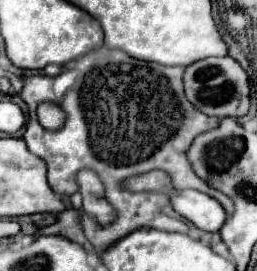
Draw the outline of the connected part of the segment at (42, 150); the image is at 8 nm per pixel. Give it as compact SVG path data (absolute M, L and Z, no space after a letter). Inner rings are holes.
M100 47L76 59L76 81L58 99L54 93L54 79L48 75L22 75L24 87L18 93L26 101L30 117L24 141L28 149L42 157L48 165L48 183L54 193L66 203L78 191L76 175L80 169L92 169L100 177L106 199L118 211L116 223L100 227L82 213L82 227L94 249L102 251L120 237L140 227L154 227L162 231L182 231L182 227L162 227L162 207L168 205L164 193L132 193L122 189L122 183L134 175L148 173L154 169L166 171L172 179L174 189L196 189L214 197L228 217L234 213L230 197L214 191L210 185L198 179L186 159L186 151L194 141L194 135L208 131L218 125L218 119L202 115L196 107L190 107L182 91L182 67L160 65L134 59L124 51L110 51ZM42 101L54 101L66 111L66 125L58 131L46 131L40 127L36 107Z

